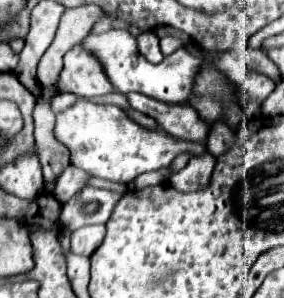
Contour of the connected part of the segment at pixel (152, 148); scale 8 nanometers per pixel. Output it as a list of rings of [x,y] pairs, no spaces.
[[[79,98],[77,104],[63,114],[59,114],[61,132],[67,134],[65,142],[69,150],[77,150],[77,168],[85,170],[91,176],[109,180],[109,182],[133,182],[143,172],[153,172],[165,168],[181,152],[199,156],[205,152],[205,146],[183,142],[167,136],[165,132],[151,132],[133,122],[121,108],[113,104],[93,104]]]

